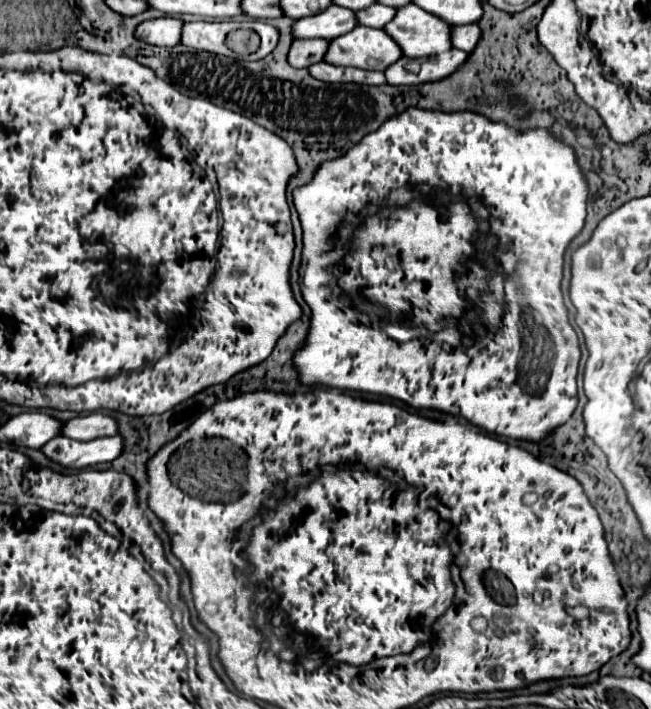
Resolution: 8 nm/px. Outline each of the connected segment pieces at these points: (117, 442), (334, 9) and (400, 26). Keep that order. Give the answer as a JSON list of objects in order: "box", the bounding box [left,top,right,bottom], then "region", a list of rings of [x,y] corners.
[{"box":[43,437,123,469],"region":[[[55,437],[51,443],[43,447],[43,453],[51,459],[61,463],[63,467],[83,469],[97,463],[111,463],[123,451],[123,437],[99,437],[93,441],[75,441],[69,437]]]},{"box":[293,5,359,39],"region":[[[331,5],[325,11],[313,15],[313,17],[303,17],[295,21],[293,33],[295,39],[335,39],[339,35],[345,35],[347,31],[353,31],[359,25],[355,19],[355,11],[339,5]]]},{"box":[385,5,451,57],"region":[[[417,5],[399,7],[385,31],[399,43],[405,57],[431,57],[451,49],[451,25]]]}]

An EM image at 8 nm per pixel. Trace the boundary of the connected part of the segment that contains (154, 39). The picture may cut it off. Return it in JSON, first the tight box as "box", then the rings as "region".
{"box":[137,17,183,47],"region":[[[163,17],[145,21],[137,27],[137,39],[143,39],[149,45],[165,45],[173,47],[179,45],[179,35],[183,33],[183,21],[177,17]]]}

